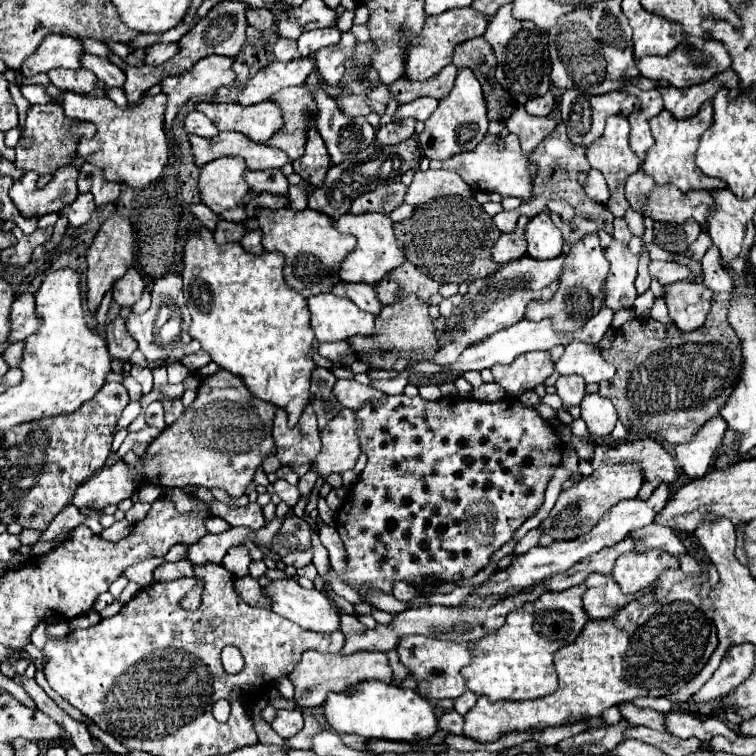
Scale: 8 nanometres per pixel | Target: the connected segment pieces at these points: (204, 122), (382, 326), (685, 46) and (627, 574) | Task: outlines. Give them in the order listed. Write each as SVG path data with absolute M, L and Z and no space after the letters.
M192 111L184 117L184 129L200 137L214 137L218 133L216 125L212 125L212 121L208 121L208 117L204 117L204 113L198 111Z
M410 293L408 297L404 297L398 303L386 305L382 307L382 311L376 315L376 331L374 337L360 337L354 335L350 337L350 345L354 349L370 349L374 347L386 347L386 345L394 345L394 351L388 351L388 357L372 357L372 361L368 363L374 369L394 369L394 363L398 359L408 359L408 363L416 363L416 361L428 361L436 351L438 351L438 343L436 343L436 331L432 325L432 319L428 315L428 307L430 303L420 301L414 293Z
M682 37L676 49L668 57L642 57L636 61L636 67L642 77L656 79L656 81L668 81L674 87L692 87L698 83L704 83L712 79L716 73L722 73L730 67L730 55L724 49L720 41L714 39L702 39L702 37Z
M652 549L648 553L624 553L616 559L612 569L614 581L624 593L638 593L644 587L650 587L664 569L678 569L680 563L674 555Z

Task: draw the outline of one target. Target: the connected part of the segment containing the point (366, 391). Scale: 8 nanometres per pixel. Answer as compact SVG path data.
M354 379L336 381L332 393L340 401L340 405L346 407L346 409L362 409L368 401L380 399L384 395L384 393L372 389L370 385L362 385L358 381L354 381Z

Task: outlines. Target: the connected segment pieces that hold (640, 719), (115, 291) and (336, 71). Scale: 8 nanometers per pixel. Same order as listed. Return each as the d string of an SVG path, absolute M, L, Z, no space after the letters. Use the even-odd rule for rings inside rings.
M630 703L620 705L620 711L622 711L624 719L630 721L630 723L634 723L634 725L644 725L644 727L650 727L650 729L656 729L656 731L666 731L666 723L662 721L664 717L658 711L652 711L652 709L636 709Z
M130 267L126 271L126 275L122 279L118 279L114 285L112 285L112 295L114 295L114 301L124 307L124 305L134 305L140 295L144 291L144 281L140 277L140 273Z
M346 31L346 33L342 33L342 39L338 45L320 49L314 55L316 69L324 83L336 85L340 81L340 77L344 75L344 61L348 61L352 57L354 43L356 43L356 37L350 31Z

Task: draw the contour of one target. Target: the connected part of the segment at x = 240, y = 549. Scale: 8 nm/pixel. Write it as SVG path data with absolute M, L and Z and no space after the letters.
M238 545L238 547L230 547L230 549L228 549L228 553L226 553L224 559L222 559L222 565L224 565L230 573L234 573L236 577L242 577L242 575L248 573L250 561L252 561L252 559L250 559L248 549L246 549L244 545Z

